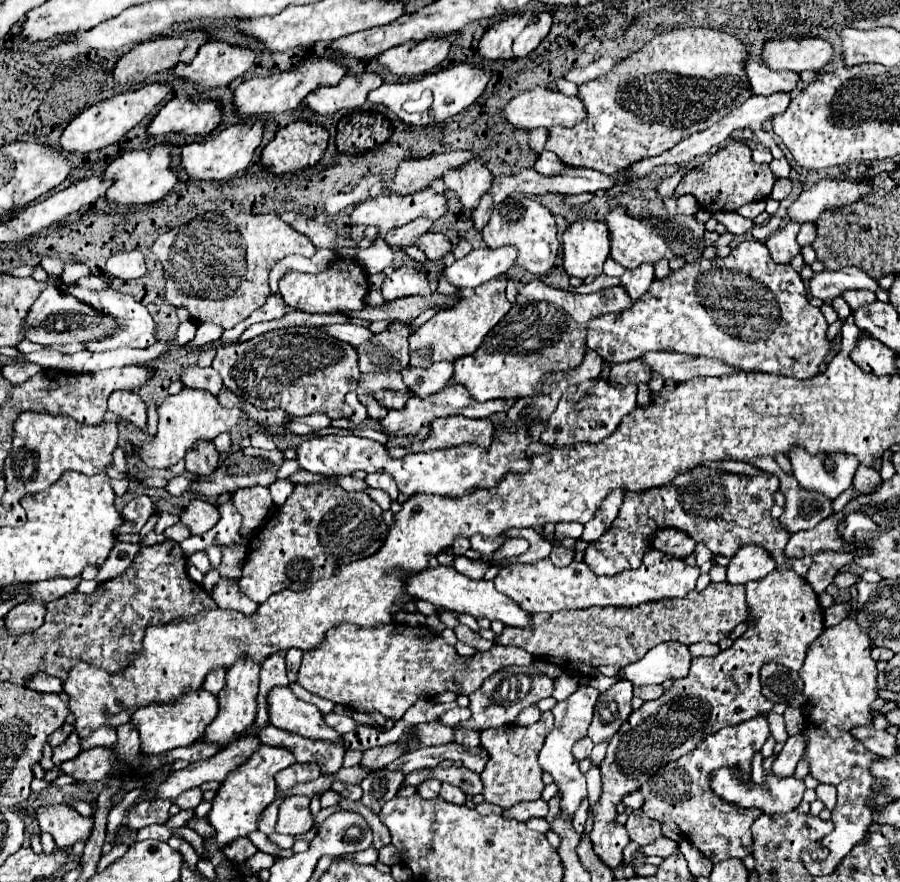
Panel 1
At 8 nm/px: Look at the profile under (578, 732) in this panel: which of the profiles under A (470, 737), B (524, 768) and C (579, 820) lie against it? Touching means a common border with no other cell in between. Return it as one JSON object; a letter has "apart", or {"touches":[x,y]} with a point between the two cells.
{"A":"apart","B":{"touches":[544,741]},"C":{"touches":[578,806]}}

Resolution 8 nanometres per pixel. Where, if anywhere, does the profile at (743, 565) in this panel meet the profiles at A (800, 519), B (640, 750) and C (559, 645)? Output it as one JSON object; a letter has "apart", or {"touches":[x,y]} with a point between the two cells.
{"A":"apart","B":{"touches":[761,578]},"C":{"touches":[734,584]}}

